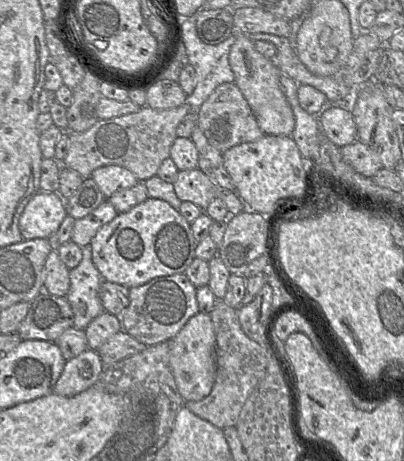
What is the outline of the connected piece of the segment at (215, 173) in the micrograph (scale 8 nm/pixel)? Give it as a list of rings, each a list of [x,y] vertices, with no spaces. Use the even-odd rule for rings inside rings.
[[[196,124],[190,139],[198,151],[198,168],[220,188],[236,191],[233,180],[224,167],[222,154],[212,146]]]

